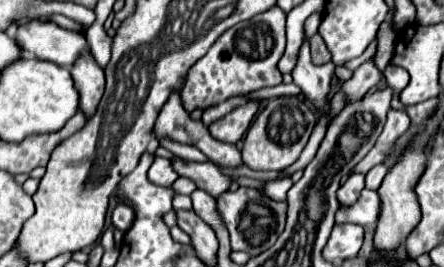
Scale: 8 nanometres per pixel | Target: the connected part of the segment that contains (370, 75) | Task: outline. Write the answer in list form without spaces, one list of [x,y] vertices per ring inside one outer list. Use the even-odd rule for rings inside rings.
[[[373,56],[365,64],[361,64],[347,82],[341,84],[341,90],[349,96],[349,102],[353,102],[365,96],[379,82],[381,82],[381,70],[375,66],[375,56]]]

